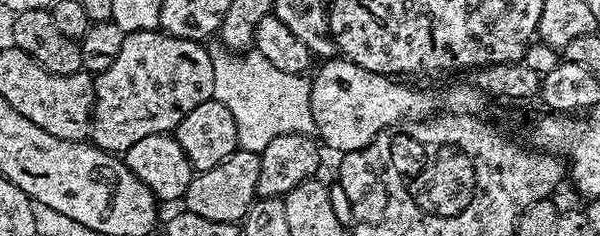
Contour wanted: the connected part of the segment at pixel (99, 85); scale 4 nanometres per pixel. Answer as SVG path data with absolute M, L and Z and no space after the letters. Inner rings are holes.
M160 29L126 34L123 48L119 48L119 56L115 56L115 64L111 64L107 72L96 75L93 83L91 141L100 150L124 152L131 148L131 144L143 140L143 136L176 131L179 120L183 120L191 108L199 108L199 104L212 99L214 84L213 61L201 42L179 39Z

